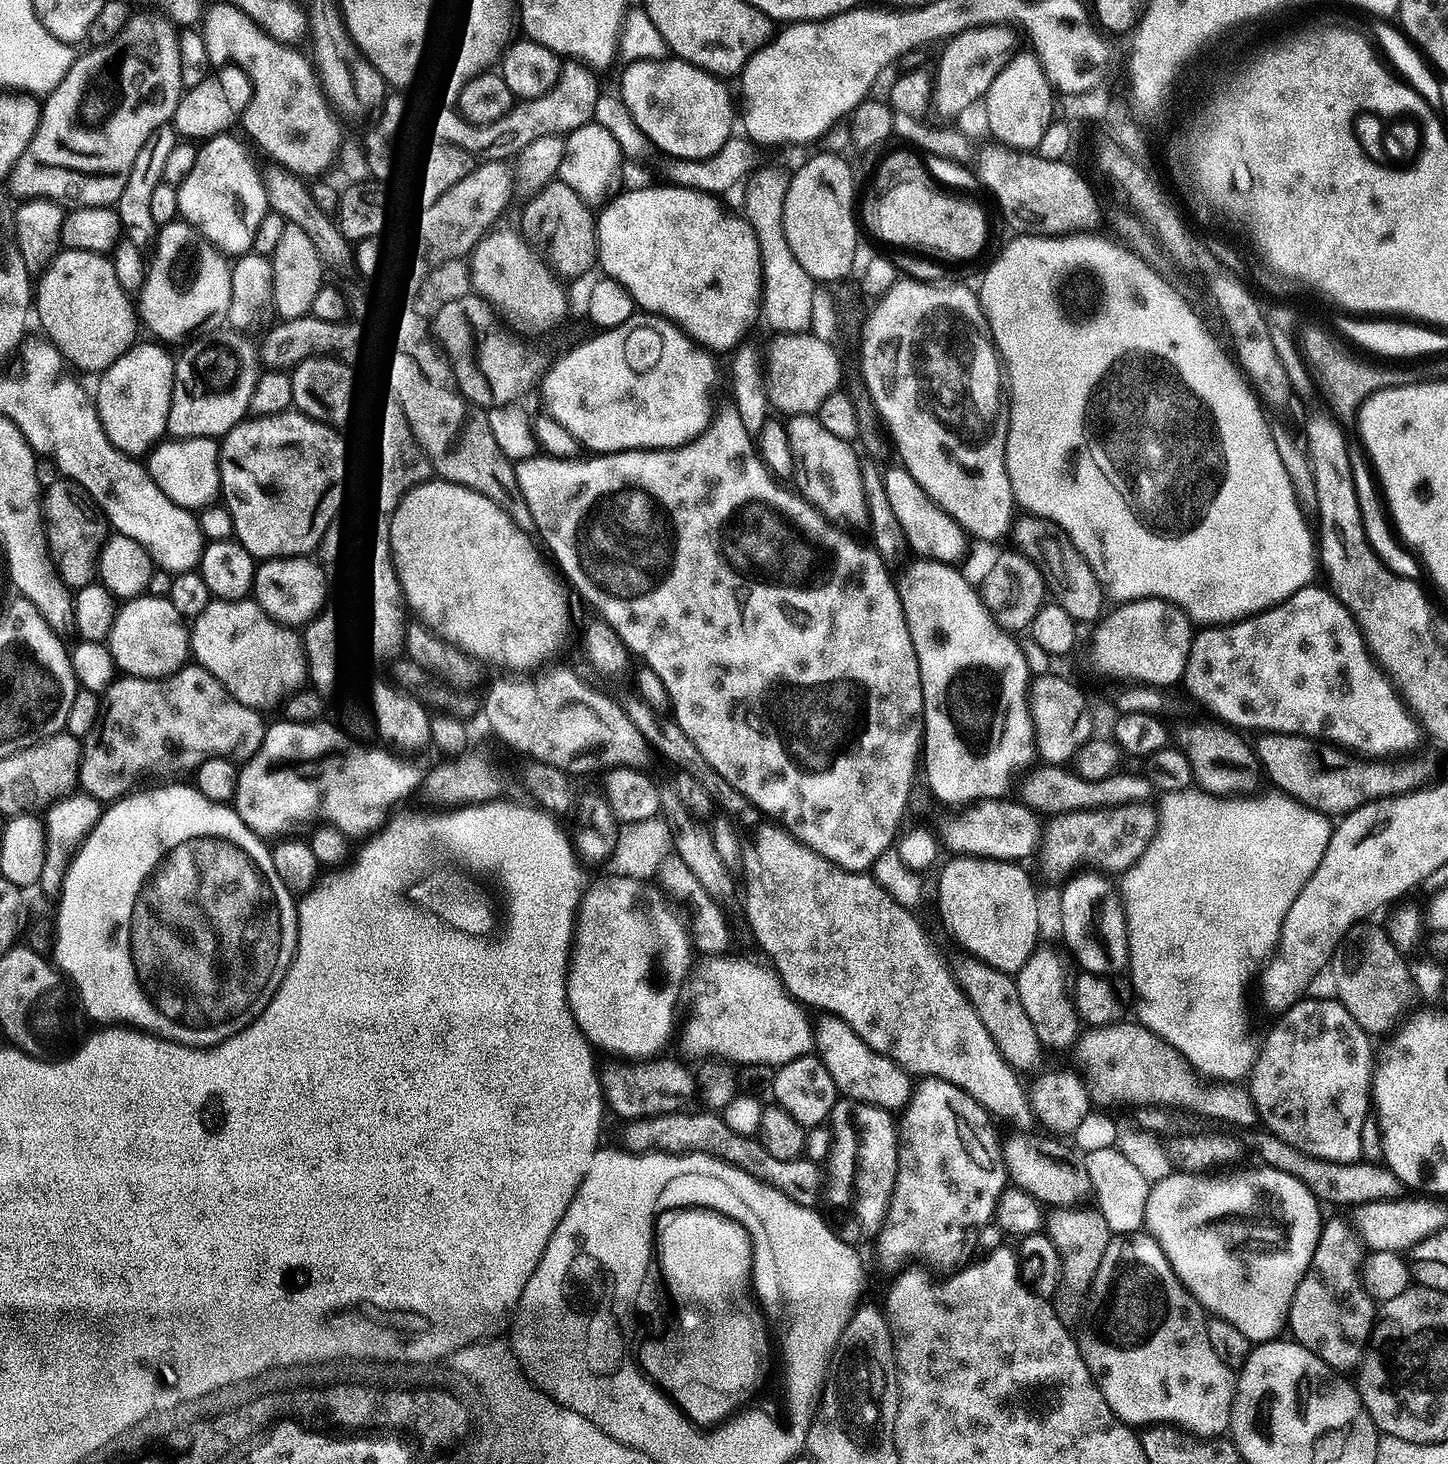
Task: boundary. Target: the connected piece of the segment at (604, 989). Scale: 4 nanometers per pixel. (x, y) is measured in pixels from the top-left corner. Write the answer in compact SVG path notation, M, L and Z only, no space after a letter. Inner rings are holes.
M611 874L605 875L605 880L600 880L596 885L589 887L580 900L580 906L576 910L576 926L572 938L570 949L570 959L568 962L568 1005L582 1030L582 1034L587 1038L588 1043L600 1048L604 1052L617 1052L617 1057L627 1058L629 1061L647 1060L655 1057L668 1044L668 1039L673 1039L672 1015L676 1012L676 999L680 996L680 987L685 987L690 976L690 969L693 967L692 956L694 949L690 943L689 933L680 925L680 920L671 912L669 901L662 895L659 887L643 880L634 878L618 877Z

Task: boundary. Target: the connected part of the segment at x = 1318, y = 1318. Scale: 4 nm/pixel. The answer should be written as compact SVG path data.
M1325 1219L1318 1238L1316 1259L1313 1260L1311 1268L1302 1278L1294 1294L1286 1321L1291 1339L1295 1340L1297 1344L1306 1346L1315 1356L1322 1358L1322 1362L1326 1362L1341 1374L1347 1373L1347 1368L1352 1370L1359 1365L1364 1347L1368 1344L1368 1336L1372 1333L1372 1326L1376 1323L1378 1315L1377 1305L1360 1283L1358 1273L1361 1267L1362 1245L1356 1239L1351 1225L1345 1219L1344 1221Z

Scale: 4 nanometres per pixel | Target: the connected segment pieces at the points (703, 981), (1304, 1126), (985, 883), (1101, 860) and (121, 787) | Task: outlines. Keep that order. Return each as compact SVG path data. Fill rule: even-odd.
M721 954L705 959L704 965L700 969L697 967L690 976L690 988L692 984L692 1005L688 1008L688 1021L684 1024L684 1029L679 1029L678 1040L680 1036L680 1048L688 1056L693 1056L697 1062L707 1061L709 1058L715 1058L720 1062L727 1062L732 1066L743 1066L745 1064L771 1064L779 1066L790 1062L799 1056L809 1055L814 1048L814 1024L810 1019L808 1021L809 1013L806 1011L805 1005L793 1000L791 994L784 989L784 984L780 977L776 975L769 967L762 968L760 965L755 964L752 960L739 960L738 957L728 954Z
M1302 998L1299 1002L1292 1005L1292 1007L1285 1010L1279 1019L1277 1019L1280 1021L1269 1030L1268 1037L1264 1040L1264 1045L1261 1048L1259 1045L1258 1051L1255 1053L1251 1073L1246 1080L1246 1087L1256 1107L1259 1123L1267 1131L1271 1132L1272 1135L1282 1138L1282 1142L1290 1142L1290 1146L1298 1146L1298 1150L1302 1150L1307 1156L1322 1158L1330 1162L1338 1162L1339 1164L1354 1164L1361 1159L1362 1122L1366 1122L1370 1118L1372 1074L1374 1071L1373 1041L1370 1039L1368 1033L1362 1030L1362 1026L1358 1026L1358 1022L1354 1022L1354 1018L1350 1018L1350 1010L1346 1010L1346 1006L1342 1006L1339 1000L1335 998L1329 998L1329 1000L1308 999Z
M956 856L940 872L940 885L936 888L936 900L940 903L940 908L944 911L944 916L948 919L948 928L952 931L952 936L965 948L969 957L976 957L983 963L990 965L994 970L1015 974L1026 966L1030 954L1036 951L1040 936L1040 904L1036 901L1036 888L1032 885L1032 880L1028 877L1028 872L1019 863L1010 860L986 860L982 856Z
M1151 803L1115 804L1107 808L1081 808L1079 812L1061 812L1053 816L1043 825L1038 843L1038 856L1040 854L1040 872L1048 880L1060 880L1064 882L1073 874L1081 870L1095 870L1100 874L1123 874L1150 846L1150 842L1156 833L1155 807Z
M195 662L185 664L163 680L121 675L113 679L109 688L102 693L100 719L83 737L79 787L98 801L115 802L133 791L132 783L143 772L158 767L163 760L170 759L183 748L188 752L201 752L199 755L204 758L225 756L228 760L243 762L262 746L266 720L260 716L263 715L257 709L242 706L242 702L231 696L226 686L222 686L222 682L210 674L210 670L201 668Z

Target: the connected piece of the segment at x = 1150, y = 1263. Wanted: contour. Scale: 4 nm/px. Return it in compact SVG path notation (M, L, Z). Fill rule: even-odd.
M1141 1230L1113 1235L1112 1240L1106 1246L1106 1254L1102 1254L1102 1262L1098 1265L1092 1284L1088 1288L1082 1319L1078 1324L1079 1328L1080 1333L1077 1331L1074 1337L1077 1347L1080 1348L1080 1354L1093 1379L1096 1380L1102 1398L1106 1398L1110 1410L1123 1424L1129 1426L1137 1426L1136 1424L1144 1424L1143 1426L1175 1426L1177 1429L1185 1428L1186 1431L1193 1432L1196 1435L1193 1437L1196 1438L1220 1438L1229 1431L1228 1423L1230 1422L1232 1403L1236 1393L1237 1373L1229 1364L1222 1362L1222 1358L1218 1358L1218 1354L1214 1354L1214 1346L1210 1346L1208 1320L1204 1309L1188 1292L1186 1285L1174 1274L1166 1254L1162 1254L1162 1246L1158 1246L1156 1239L1148 1235L1147 1231Z

